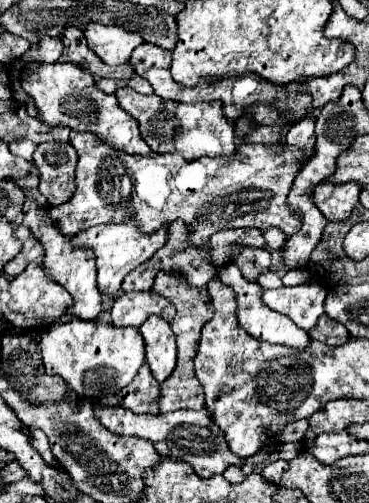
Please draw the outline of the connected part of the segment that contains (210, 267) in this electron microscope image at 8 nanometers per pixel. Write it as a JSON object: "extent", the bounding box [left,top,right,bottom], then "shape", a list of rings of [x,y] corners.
{"extent":[122,221,264,291],"shape":[[[174,221],[174,223],[168,225],[166,245],[160,251],[156,251],[156,255],[152,255],[152,259],[148,259],[146,263],[142,263],[134,271],[130,271],[126,275],[126,279],[124,279],[124,283],[122,283],[122,289],[124,291],[148,291],[148,289],[152,289],[152,281],[154,281],[154,277],[156,277],[158,271],[176,275],[178,279],[182,279],[190,287],[204,287],[208,283],[208,279],[216,277],[218,271],[226,263],[230,263],[230,259],[228,259],[228,245],[230,243],[264,247],[264,237],[256,229],[236,229],[236,231],[224,229],[224,231],[218,231],[216,235],[212,235],[208,243],[194,247],[194,245],[188,243],[188,227],[184,227],[184,223],[180,223],[180,221]]]}

